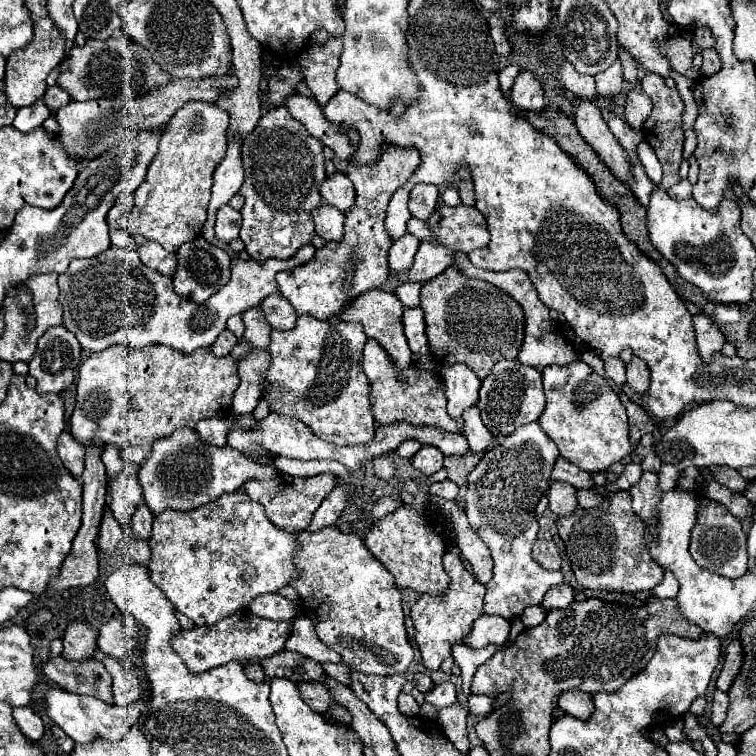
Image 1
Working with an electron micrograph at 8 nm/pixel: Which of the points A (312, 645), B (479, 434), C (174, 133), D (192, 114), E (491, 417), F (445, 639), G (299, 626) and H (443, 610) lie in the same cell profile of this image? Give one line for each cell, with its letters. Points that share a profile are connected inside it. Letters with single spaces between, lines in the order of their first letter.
A G
B
C D
E
F H

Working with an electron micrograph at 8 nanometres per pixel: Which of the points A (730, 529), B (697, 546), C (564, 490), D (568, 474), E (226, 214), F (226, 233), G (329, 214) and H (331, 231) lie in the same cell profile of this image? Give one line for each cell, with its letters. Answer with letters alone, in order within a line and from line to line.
A B
C
D
E F
G H

